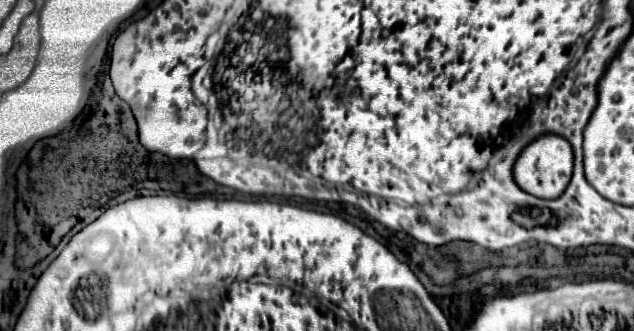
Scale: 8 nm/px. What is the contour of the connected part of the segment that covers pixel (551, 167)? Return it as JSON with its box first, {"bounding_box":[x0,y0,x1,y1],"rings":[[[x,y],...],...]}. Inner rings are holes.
{"bounding_box":[514,133,574,199],"rings":[[[544,133],[540,137],[536,137],[534,141],[530,141],[520,155],[516,157],[514,163],[514,181],[518,183],[518,187],[538,199],[556,199],[564,193],[566,185],[570,183],[572,177],[572,163],[574,163],[574,155],[572,155],[572,147],[570,143],[554,133]]]}

